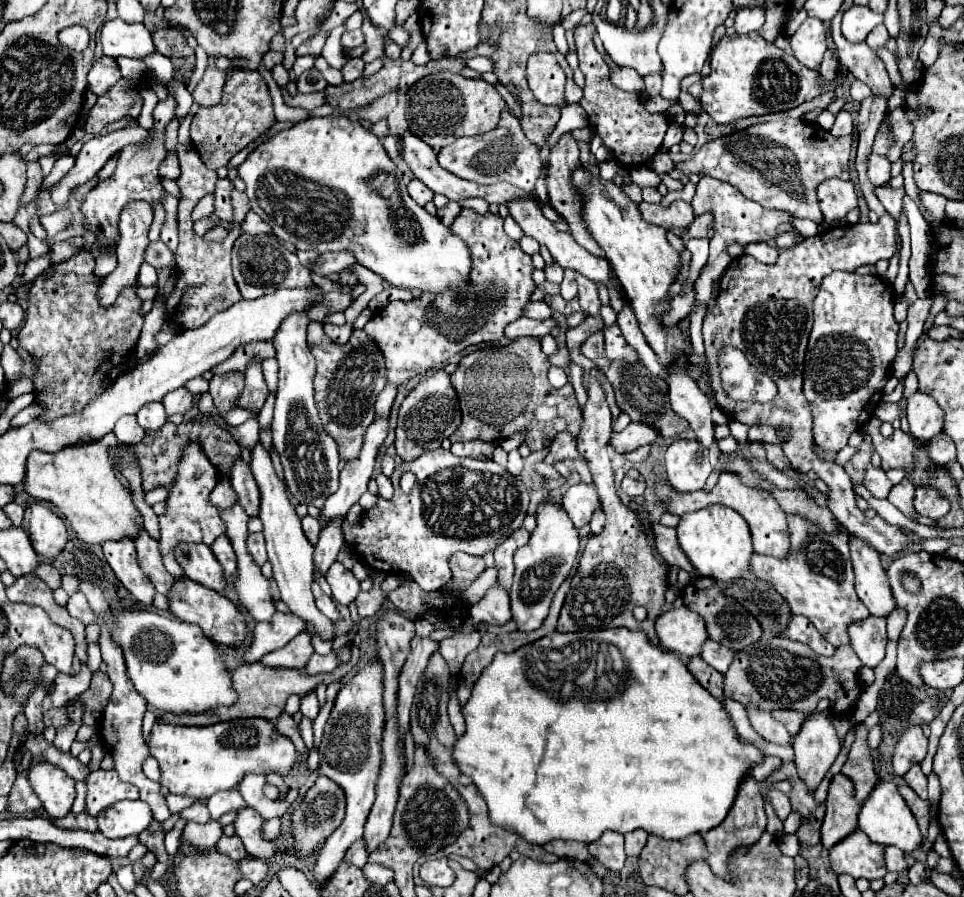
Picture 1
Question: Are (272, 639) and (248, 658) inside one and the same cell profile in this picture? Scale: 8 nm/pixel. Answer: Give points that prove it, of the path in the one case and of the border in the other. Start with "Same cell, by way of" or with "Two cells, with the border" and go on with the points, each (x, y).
Same cell, by way of (261, 647)

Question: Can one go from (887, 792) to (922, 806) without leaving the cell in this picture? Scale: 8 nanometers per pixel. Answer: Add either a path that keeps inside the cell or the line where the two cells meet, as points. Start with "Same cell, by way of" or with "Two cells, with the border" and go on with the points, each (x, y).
Two cells, with the border (899, 783), (899, 792), (905, 799), (906, 805), (911, 809), (919, 825), (922, 843)

